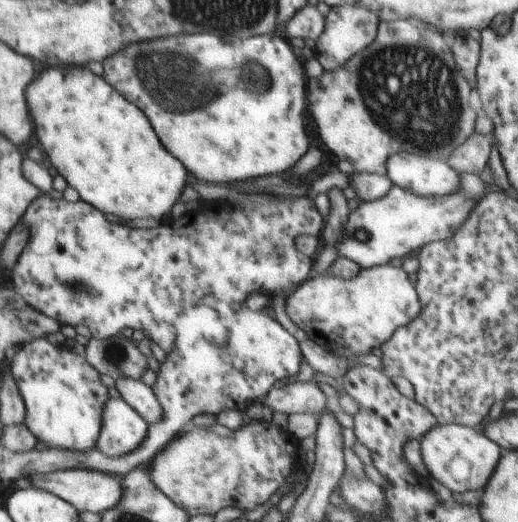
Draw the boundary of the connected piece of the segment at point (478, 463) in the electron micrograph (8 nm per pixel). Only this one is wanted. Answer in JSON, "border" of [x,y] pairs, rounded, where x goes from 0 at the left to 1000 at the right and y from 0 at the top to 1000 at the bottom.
{"border":[[[844,812],[809,839],[809,870],[826,914],[857,929],[875,948],[931,937],[946,914],[965,860],[946,849],[923,818],[905,820],[888,812]]]}

